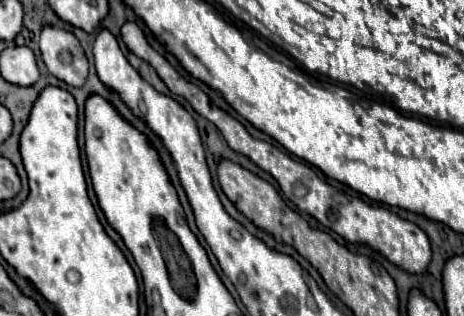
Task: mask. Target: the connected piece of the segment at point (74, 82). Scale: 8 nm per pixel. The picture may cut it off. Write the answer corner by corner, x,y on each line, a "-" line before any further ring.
44,27
40,35
40,53
48,71
70,87
82,87
88,77
88,59
78,39
56,27

